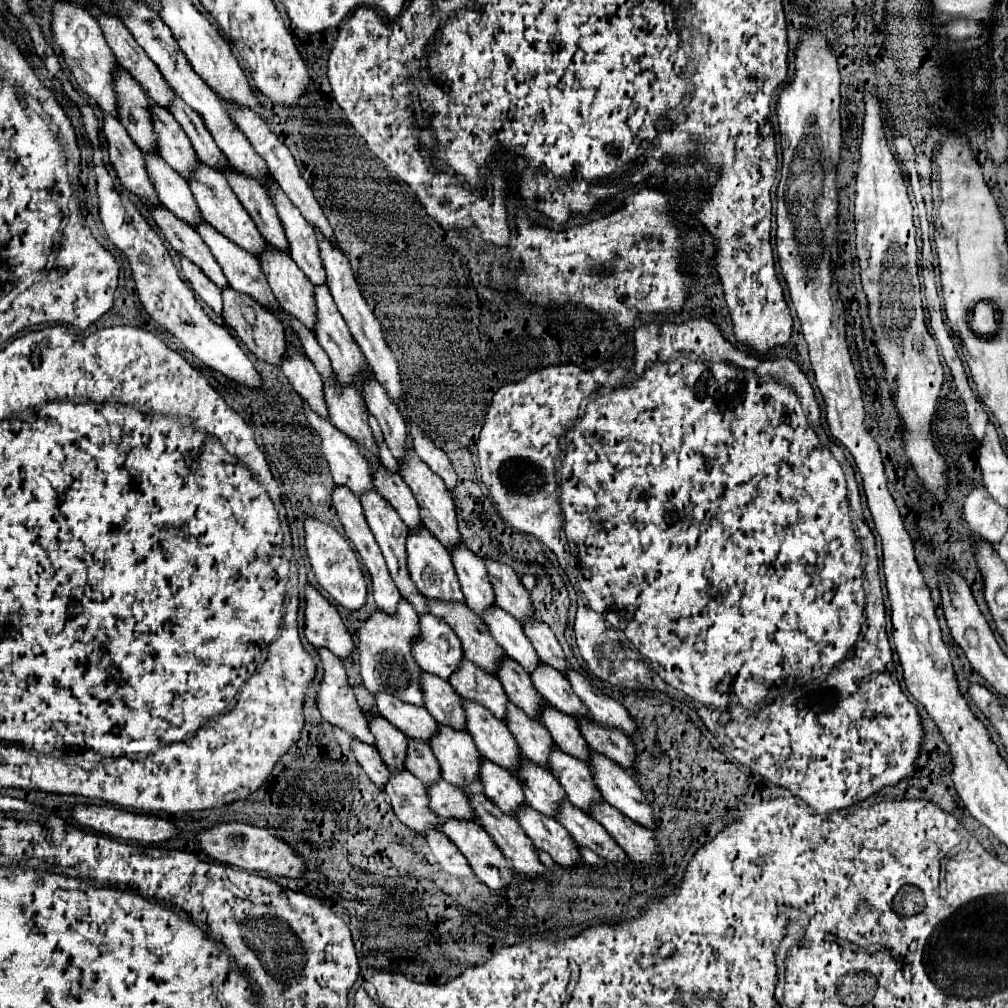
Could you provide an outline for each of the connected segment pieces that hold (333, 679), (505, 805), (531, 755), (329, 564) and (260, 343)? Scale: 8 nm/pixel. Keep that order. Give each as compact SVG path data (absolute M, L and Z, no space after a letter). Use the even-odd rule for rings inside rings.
M315 648L315 652L319 654L323 670L325 670L323 680L319 684L319 690L317 690L317 708L319 708L321 716L323 716L323 720L327 720L327 722L331 722L331 724L335 724L339 728L343 728L345 732L349 732L351 736L359 738L361 742L373 744L375 738L369 734L367 718L365 718L363 710L359 708L359 704L355 700L355 694L353 694L353 690L351 690L351 686L347 682L347 674L345 674L345 668L343 668L341 660L333 652L329 652L327 648Z
M479 758L479 780L483 794L493 800L505 814L513 814L517 806L525 804L523 786L513 772L503 770L499 764Z
M507 702L505 714L505 724L511 730L511 734L515 734L521 752L539 766L547 766L547 746L551 746L553 742L551 734L547 734L547 728L543 728L539 720L529 718L513 702Z
M309 516L305 518L305 548L307 548L307 554L309 554L319 586L343 608L359 610L367 598L367 584L361 572L361 566L357 562L357 554L347 544L347 540L331 524L325 524Z
M223 288L223 320L227 326L235 330L235 334L245 342L245 346L261 360L279 366L279 358L285 350L285 330L283 324L267 310L263 308L255 298L247 298L247 294L241 294L233 288Z

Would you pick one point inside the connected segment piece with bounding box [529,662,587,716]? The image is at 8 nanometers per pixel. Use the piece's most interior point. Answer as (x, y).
(550, 683)

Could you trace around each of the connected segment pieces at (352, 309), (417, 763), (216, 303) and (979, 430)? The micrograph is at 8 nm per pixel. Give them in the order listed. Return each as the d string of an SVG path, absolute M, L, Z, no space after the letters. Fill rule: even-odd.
M315 228L315 234L317 234L317 240L319 240L319 252L321 252L321 260L323 260L323 266L325 266L325 272L327 272L327 286L331 290L331 296L335 298L335 304L343 316L343 320L347 322L355 342L359 344L363 356L367 358L369 366L373 368L375 374L379 374L383 386L387 388L389 396L399 404L399 408L403 410L403 390L401 390L401 376L399 376L399 368L397 368L397 362L395 362L395 356L391 354L389 346L385 344L385 338L383 338L383 332L381 332L381 324L379 320L375 318L375 314L369 310L369 306L365 304L361 292L359 292L359 286L357 286L357 280L353 276L353 270L349 266L349 260L345 258L345 254L341 252L341 248L335 246L335 242L331 242L327 236L321 234L321 230Z
M411 740L407 744L407 756L405 756L405 768L411 770L425 786L427 782L435 782L441 776L439 762L427 742Z
M181 256L181 270L183 276L189 280L191 288L205 300L207 306L213 308L215 314L221 314L221 290L215 286L215 282L211 282L201 270L199 266L195 266L189 258Z
M953 374L953 378L955 378L955 386L957 386L959 394L961 394L961 400L963 400L963 404L965 404L969 426L971 426L973 434L977 436L975 440L981 444L981 440L983 440L983 436L985 436L985 428L987 428L989 416L987 416L987 412L983 410L981 402L975 398L973 390L969 388L967 374Z

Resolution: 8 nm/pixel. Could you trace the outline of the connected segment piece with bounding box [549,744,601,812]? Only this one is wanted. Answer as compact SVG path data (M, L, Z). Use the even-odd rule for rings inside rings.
M553 744L549 752L549 768L565 788L567 798L575 802L575 806L579 806L583 812L587 812L587 802L591 802L591 798L601 798L601 794L595 790L595 782L591 782L587 764L563 752L557 744Z

